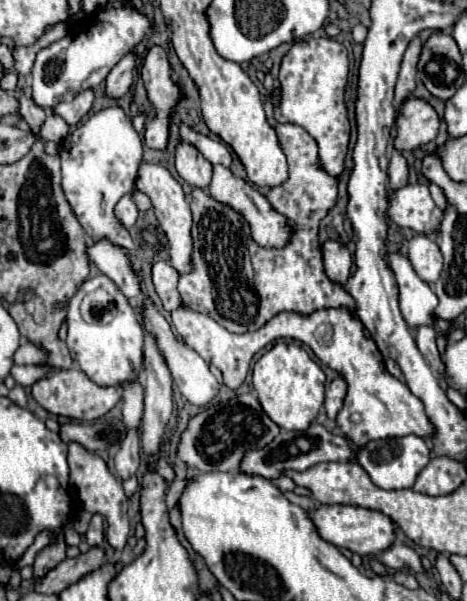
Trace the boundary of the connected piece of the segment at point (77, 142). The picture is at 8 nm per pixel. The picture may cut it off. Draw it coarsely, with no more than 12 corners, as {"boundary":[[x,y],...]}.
{"boundary":[[120,107],[64,137],[64,195],[86,235],[130,249],[114,205],[142,139]]}

